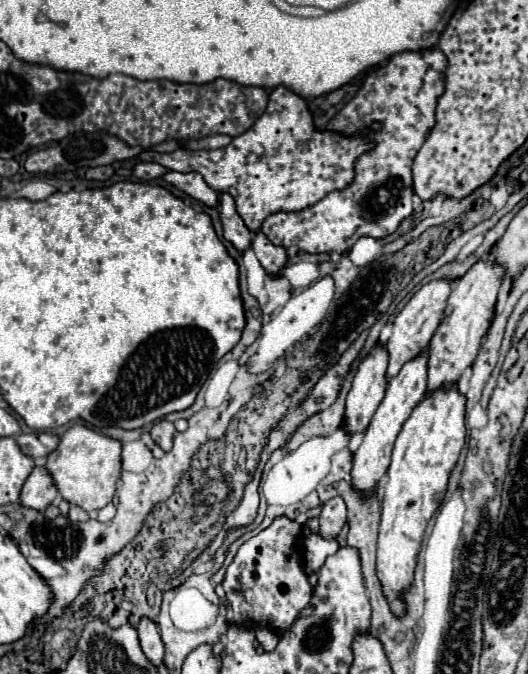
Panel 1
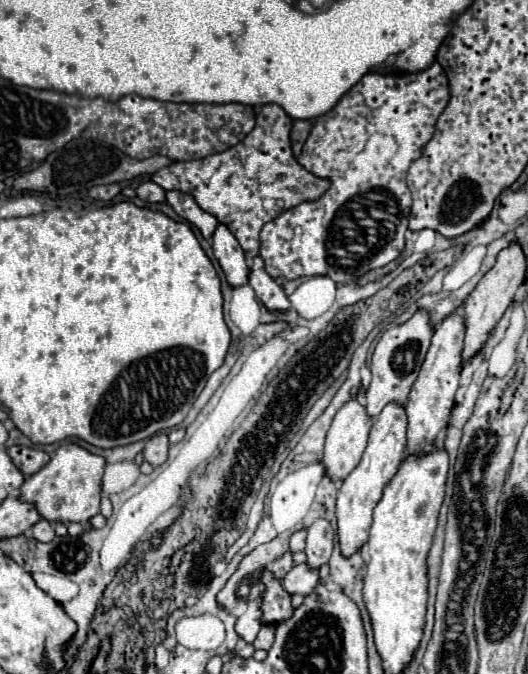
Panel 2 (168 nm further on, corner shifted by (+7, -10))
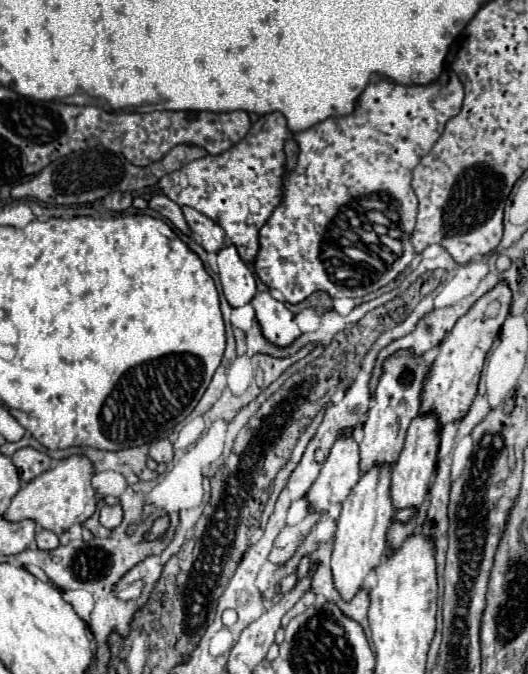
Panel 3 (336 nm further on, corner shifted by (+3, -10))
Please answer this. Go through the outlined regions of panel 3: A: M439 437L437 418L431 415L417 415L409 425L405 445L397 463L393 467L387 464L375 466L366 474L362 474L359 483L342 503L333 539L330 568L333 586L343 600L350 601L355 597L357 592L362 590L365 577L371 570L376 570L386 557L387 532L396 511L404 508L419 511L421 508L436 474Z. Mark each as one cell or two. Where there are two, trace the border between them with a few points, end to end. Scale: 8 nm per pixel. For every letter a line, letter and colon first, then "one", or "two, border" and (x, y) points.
A: two, border (392, 467), (390, 469), (389, 495), (392, 506), (396, 510)

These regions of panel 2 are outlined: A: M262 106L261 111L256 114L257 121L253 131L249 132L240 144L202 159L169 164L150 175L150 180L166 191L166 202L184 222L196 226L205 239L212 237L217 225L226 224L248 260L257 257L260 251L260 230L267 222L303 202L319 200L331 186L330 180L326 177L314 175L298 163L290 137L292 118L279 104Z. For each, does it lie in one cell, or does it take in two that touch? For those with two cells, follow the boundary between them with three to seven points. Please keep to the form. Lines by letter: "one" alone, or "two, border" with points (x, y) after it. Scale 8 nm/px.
A: two, border (166, 191), (168, 189), (177, 189), (189, 193), (203, 209), (220, 222)

